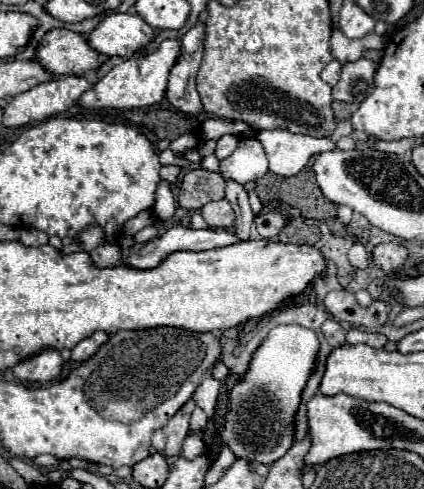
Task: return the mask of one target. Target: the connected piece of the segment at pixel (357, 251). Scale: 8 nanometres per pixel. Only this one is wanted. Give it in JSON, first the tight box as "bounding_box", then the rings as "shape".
{"bounding_box":[348,244,370,268],"shape":[[[354,244],[350,250],[348,250],[348,260],[354,268],[366,268],[368,262],[370,262],[370,256],[366,252],[366,248],[362,244]]]}

